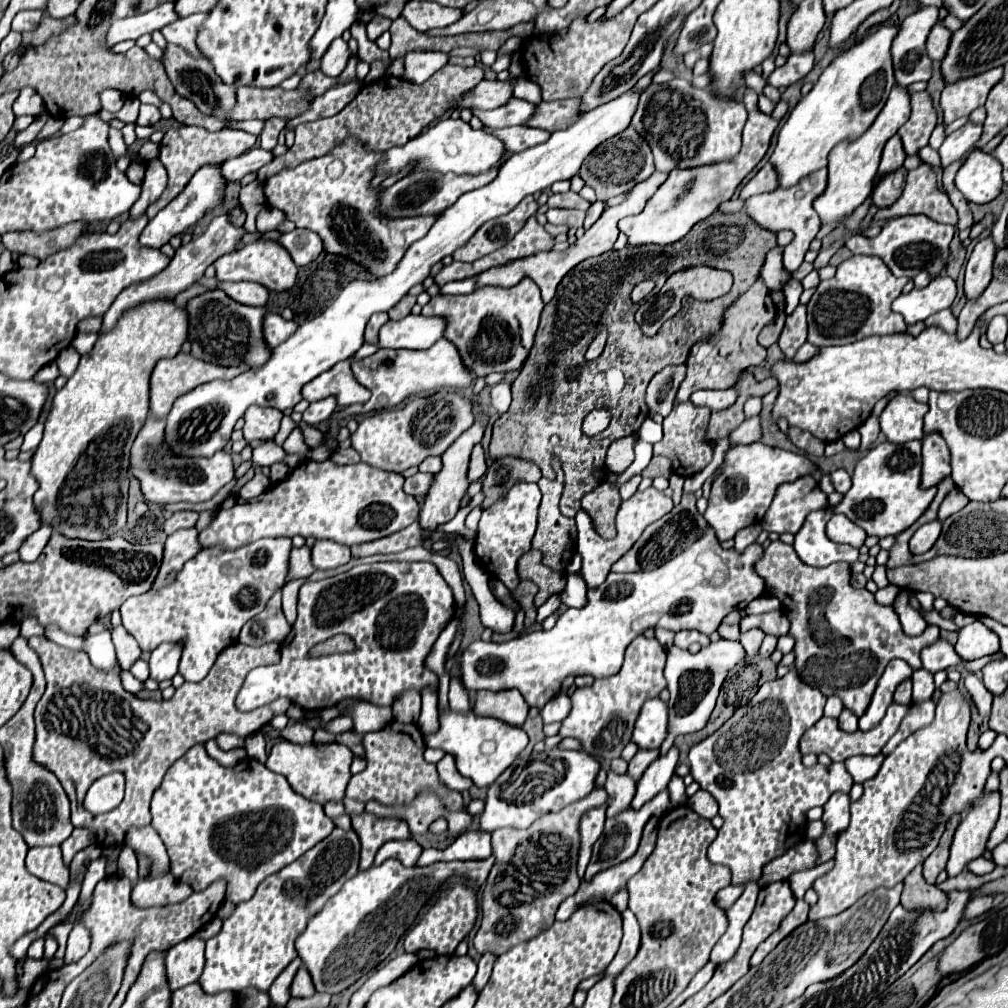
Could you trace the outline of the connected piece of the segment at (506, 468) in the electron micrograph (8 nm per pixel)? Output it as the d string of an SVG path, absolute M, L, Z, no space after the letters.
M502 457L496 459L486 475L484 475L484 507L492 505L494 501L502 499L504 493L518 481L528 481L528 483L536 483L542 477L538 465L534 465L532 461L520 459L520 457Z

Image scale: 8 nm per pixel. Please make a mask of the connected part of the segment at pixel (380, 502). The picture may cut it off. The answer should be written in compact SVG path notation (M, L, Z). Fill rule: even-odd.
M330 459L324 463L316 461L304 461L300 467L296 467L282 483L274 485L272 489L264 491L258 499L244 501L236 495L230 495L216 511L214 521L198 535L202 547L214 547L224 545L226 549L238 549L242 545L248 545L260 537L316 537L316 539L332 539L342 545L354 545L354 543L368 543L380 537L388 537L408 525L412 525L418 519L420 505L412 495L406 495L402 491L404 477L398 473L388 473L382 469L374 469L366 463L356 465L334 465Z

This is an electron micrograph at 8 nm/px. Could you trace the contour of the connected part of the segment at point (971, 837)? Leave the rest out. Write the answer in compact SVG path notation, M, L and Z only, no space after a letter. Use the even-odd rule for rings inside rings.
M984 793L962 817L952 845L950 845L950 857L948 857L948 877L956 877L960 871L966 869L966 863L980 857L984 853L984 841L988 841L988 835L992 827L996 825L1000 811L1000 795L998 793Z

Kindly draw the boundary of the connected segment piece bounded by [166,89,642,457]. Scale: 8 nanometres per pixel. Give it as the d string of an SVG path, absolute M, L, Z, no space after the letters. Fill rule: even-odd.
M630 89L618 99L584 113L580 119L576 119L576 123L568 125L566 129L554 131L548 141L514 153L500 167L498 177L492 183L482 189L470 191L468 195L462 195L462 199L448 207L448 211L444 211L432 225L428 235L412 243L392 275L384 279L348 283L338 299L322 315L300 325L292 337L288 337L272 351L268 363L264 363L256 371L250 369L232 381L204 383L202 387L196 387L196 391L176 399L166 423L166 439L172 451L188 457L212 457L230 441L230 433L234 431L236 421L250 405L274 407L280 411L294 409L294 405L302 401L300 389L308 381L332 369L338 361L352 357L362 347L364 327L372 313L388 311L390 307L394 307L408 293L410 287L422 283L428 277L434 263L442 261L446 255L452 255L456 247L462 247L482 223L510 213L526 195L550 189L550 185L556 181L572 179L578 173L582 161L602 141L618 135L630 125L640 95L642 91Z

